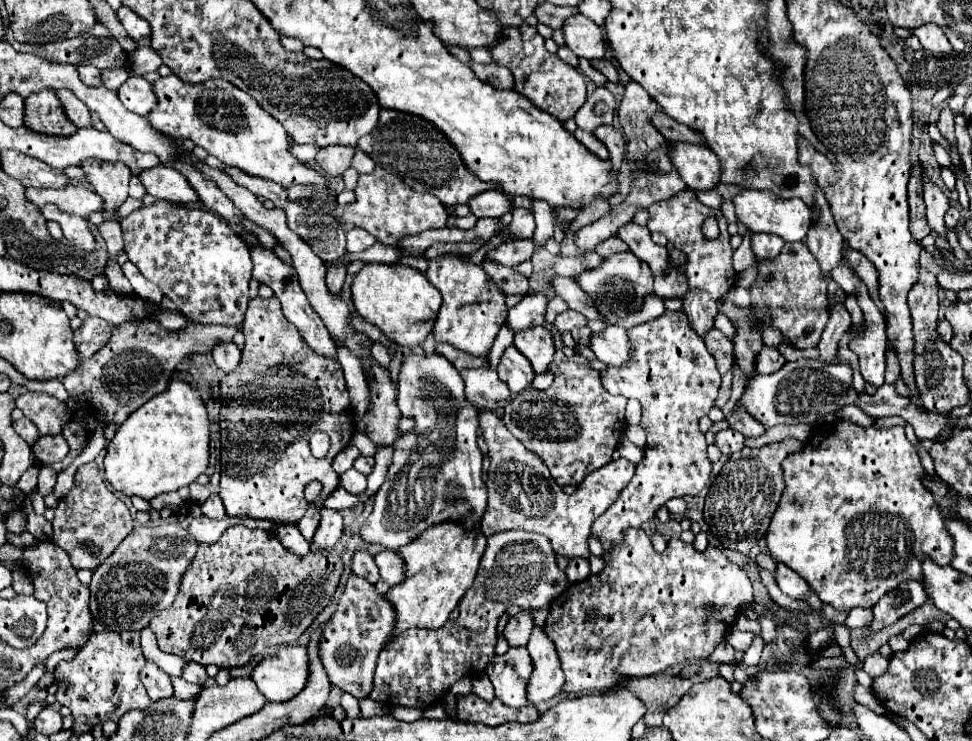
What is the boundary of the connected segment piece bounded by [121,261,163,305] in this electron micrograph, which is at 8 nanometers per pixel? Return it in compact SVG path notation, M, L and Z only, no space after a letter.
M131 261L123 263L123 265L121 265L121 271L123 271L123 275L129 279L133 291L135 291L139 297L143 297L143 299L147 299L147 301L151 301L151 303L155 303L155 305L163 299L161 289L159 289L157 285L153 285L151 281L147 281L147 279L141 275L141 271L139 271Z

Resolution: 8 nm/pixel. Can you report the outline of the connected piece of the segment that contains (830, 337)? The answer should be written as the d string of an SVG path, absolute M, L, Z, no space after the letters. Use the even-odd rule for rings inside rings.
M833 301L833 307L829 311L829 321L827 321L827 327L821 335L821 341L819 341L819 351L821 351L821 361L823 363L833 363L835 355L837 355L837 343L839 339L843 337L843 333L847 329L853 327L853 319L849 315L849 311L845 309L845 303L843 301Z

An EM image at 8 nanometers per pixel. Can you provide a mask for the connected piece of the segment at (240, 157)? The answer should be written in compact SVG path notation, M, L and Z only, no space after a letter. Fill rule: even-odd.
M175 75L161 77L153 83L153 89L157 93L159 105L149 113L149 123L159 133L169 133L175 139L191 139L209 155L221 159L225 165L239 167L253 177L275 181L285 189L293 185L309 185L313 187L313 195L307 201L313 205L313 209L335 205L337 193L329 187L325 175L293 157L291 147L295 141L287 135L285 127L275 117L271 117L253 97L249 97L249 93L241 91L225 79L209 79L205 83L191 85Z

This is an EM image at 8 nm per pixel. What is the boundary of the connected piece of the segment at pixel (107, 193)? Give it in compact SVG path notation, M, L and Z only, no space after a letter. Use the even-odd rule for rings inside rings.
M85 161L85 165L81 167L85 169L87 181L93 185L95 193L103 199L103 219L117 219L117 209L127 199L127 187L131 177L129 169L125 169L125 165L109 165L97 161Z

